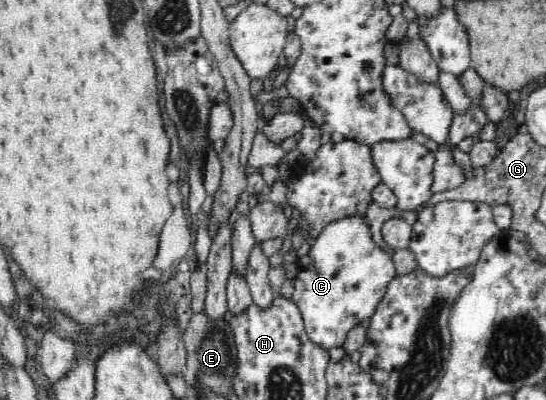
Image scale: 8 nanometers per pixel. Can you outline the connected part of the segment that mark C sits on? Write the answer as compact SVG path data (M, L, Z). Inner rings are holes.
M363 213L344 216L335 222L328 222L311 246L308 254L300 259L299 272L293 279L294 288L291 299L298 304L310 340L328 350L332 347L342 347L348 332L358 326L366 317L371 317L378 302L384 297L388 282L392 281L392 278L398 273L393 263L392 254L383 252L374 243L370 225Z

